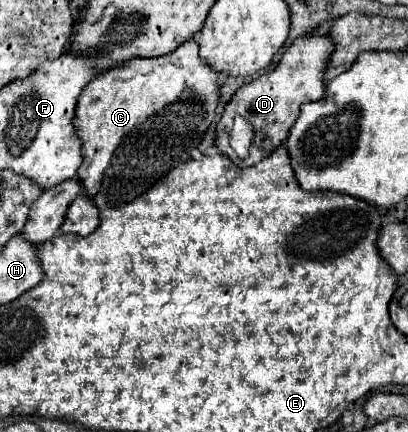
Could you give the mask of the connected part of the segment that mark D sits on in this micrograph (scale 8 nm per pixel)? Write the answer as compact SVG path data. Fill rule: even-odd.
M327 34L301 36L283 52L275 70L271 70L271 72L255 78L253 82L241 86L233 94L233 98L227 102L227 106L221 114L221 120L217 122L217 128L215 128L217 150L221 154L229 156L231 162L235 162L237 166L245 168L245 166L253 166L253 164L261 162L275 148L279 148L287 140L291 124L295 122L295 118L299 118L299 106L303 102L315 102L323 96L323 92L325 92L323 72L327 68L327 58L331 52L333 52L333 42ZM235 116L249 120L253 126L253 140L249 146L249 156L245 160L237 158L237 154L229 146L229 130L233 126Z

